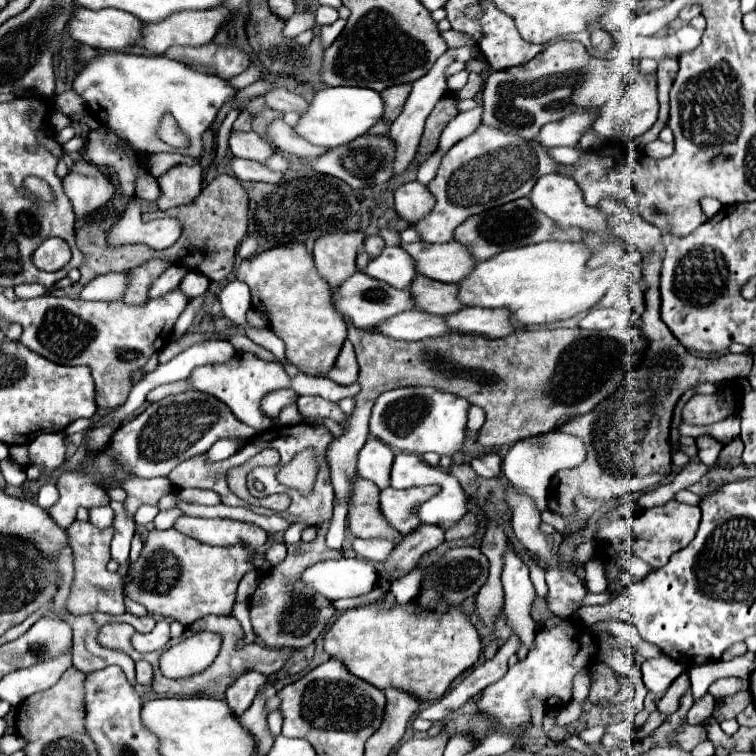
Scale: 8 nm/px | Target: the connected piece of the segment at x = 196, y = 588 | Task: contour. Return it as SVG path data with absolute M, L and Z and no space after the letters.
M152 530L140 558L128 570L124 594L148 608L152 614L174 618L184 626L208 616L228 616L236 602L236 588L240 580L254 570L248 560L248 550L242 546L222 548L188 538L178 530Z

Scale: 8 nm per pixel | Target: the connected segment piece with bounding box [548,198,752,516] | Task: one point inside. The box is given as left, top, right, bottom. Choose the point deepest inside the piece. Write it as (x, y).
(625, 437)

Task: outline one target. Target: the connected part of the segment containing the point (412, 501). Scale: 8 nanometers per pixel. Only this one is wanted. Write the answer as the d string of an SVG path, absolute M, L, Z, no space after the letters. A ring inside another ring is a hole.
M420 486L408 490L384 488L380 492L380 512L388 524L392 524L392 528L396 528L400 534L408 534L420 526L416 508L436 492L440 492L438 486Z

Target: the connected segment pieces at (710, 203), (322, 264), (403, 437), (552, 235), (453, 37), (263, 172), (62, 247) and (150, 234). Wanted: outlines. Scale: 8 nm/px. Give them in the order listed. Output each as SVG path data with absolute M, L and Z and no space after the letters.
M711 197L702 198L700 200L700 206L708 219L712 218L722 209L722 204Z
M358 230L352 232L332 232L332 234L324 234L316 240L314 244L314 260L316 260L316 268L320 272L320 276L324 276L324 280L330 284L330 288L338 288L338 284L342 280L346 280L348 276L352 276L356 272L356 254L358 248L364 242L364 234Z
M428 386L394 388L378 396L370 416L370 436L382 440L398 452L436 452L440 456L452 456L460 452L464 442L468 406L470 404L464 398Z
M518 198L514 202L508 202L504 206L498 206L496 210L488 210L484 214L470 216L460 224L454 232L454 240L460 242L476 260L488 260L490 256L518 246L528 246L544 240L572 240L580 242L584 238L578 230L558 230L552 220L548 220L544 214L540 214L536 208L532 208L528 198Z
M456 30L442 32L440 36L446 40L446 44L448 44L450 48L458 48L458 46L474 46L474 42L470 40L468 34L462 34L462 32L456 32Z
M232 158L230 170L238 180L258 180L258 182L278 182L282 178L282 172L272 172L260 162L244 160L244 158Z
M60 238L44 240L44 244L40 244L32 254L32 262L36 264L36 268L46 272L60 270L64 264L68 264L68 260L70 260L70 248Z
M134 197L126 206L124 216L108 234L110 246L142 242L156 250L172 246L180 238L180 222L176 218L162 218L142 222L140 200Z

